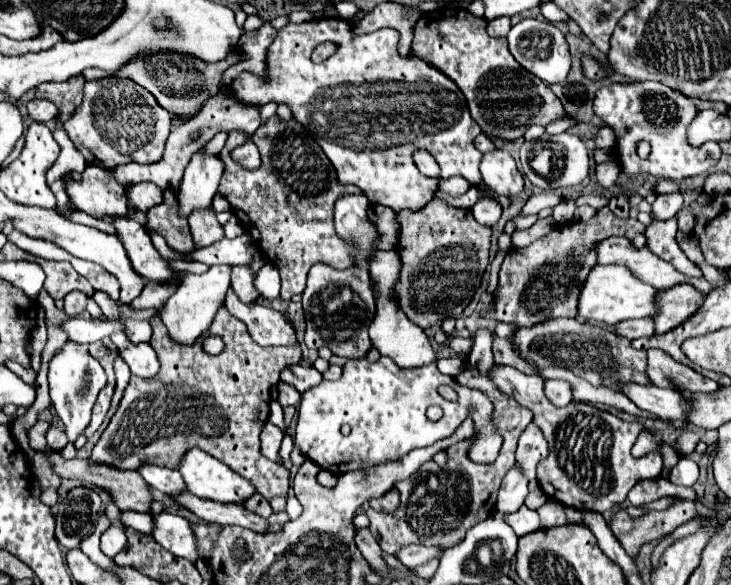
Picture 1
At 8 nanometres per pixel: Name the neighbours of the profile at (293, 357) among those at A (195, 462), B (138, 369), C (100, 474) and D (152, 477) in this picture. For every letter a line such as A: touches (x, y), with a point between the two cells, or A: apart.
A: touches (221, 462)
B: touches (144, 377)
C: touches (112, 465)
D: touches (156, 464)

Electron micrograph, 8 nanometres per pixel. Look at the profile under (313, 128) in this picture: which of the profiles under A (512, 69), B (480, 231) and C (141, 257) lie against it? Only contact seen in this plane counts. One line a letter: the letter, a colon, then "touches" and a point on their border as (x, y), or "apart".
A: touches (453, 82)
B: touches (416, 209)
C: apart

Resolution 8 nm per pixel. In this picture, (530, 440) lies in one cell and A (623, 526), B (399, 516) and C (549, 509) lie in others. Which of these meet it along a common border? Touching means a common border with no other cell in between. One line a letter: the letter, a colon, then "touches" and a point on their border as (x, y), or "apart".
A: apart
B: touches (517, 443)
C: apart

